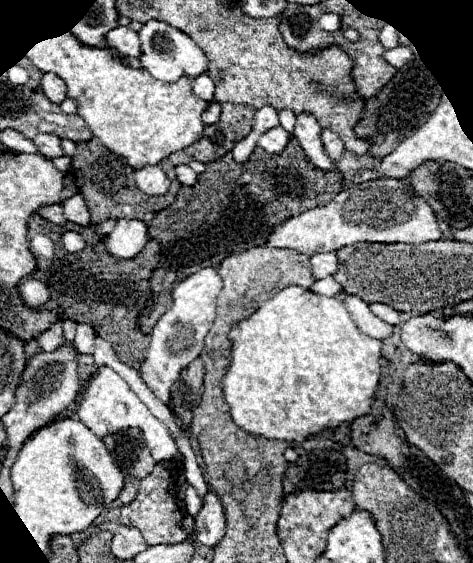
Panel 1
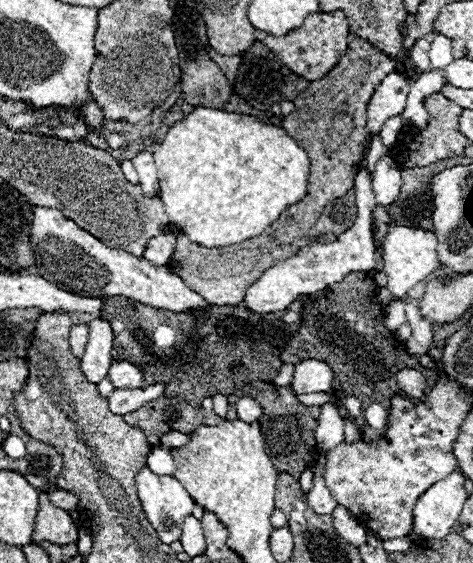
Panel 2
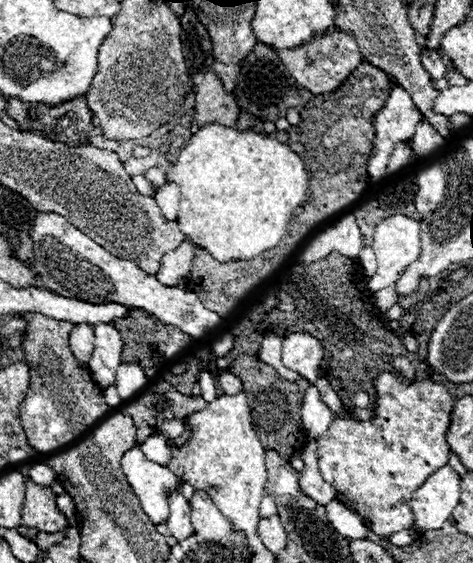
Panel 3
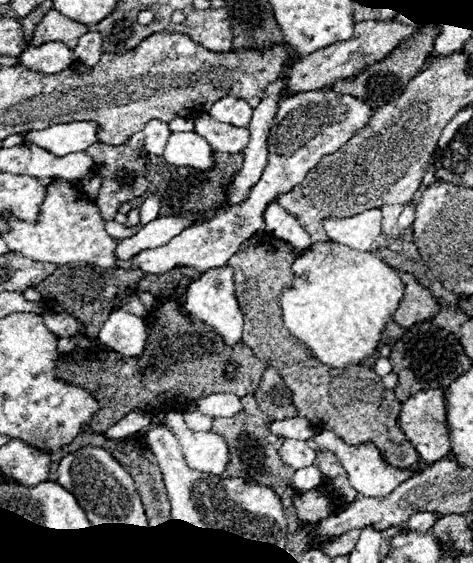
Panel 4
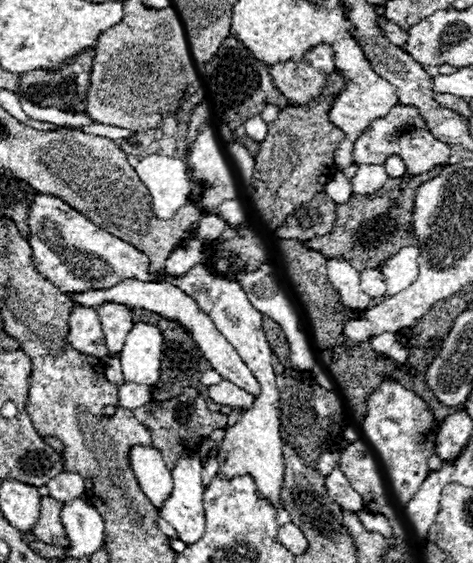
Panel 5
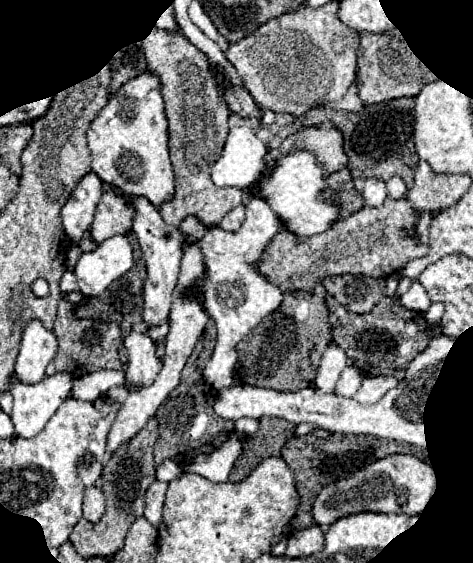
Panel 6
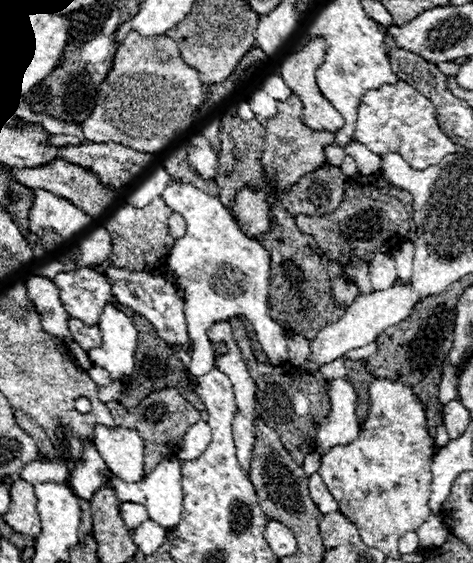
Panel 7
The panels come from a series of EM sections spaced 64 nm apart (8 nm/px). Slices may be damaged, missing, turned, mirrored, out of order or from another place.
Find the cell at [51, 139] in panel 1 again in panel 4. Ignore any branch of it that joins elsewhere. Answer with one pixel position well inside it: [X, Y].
[7, 302]

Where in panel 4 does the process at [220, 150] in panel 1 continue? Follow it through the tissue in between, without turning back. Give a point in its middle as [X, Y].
[122, 170]

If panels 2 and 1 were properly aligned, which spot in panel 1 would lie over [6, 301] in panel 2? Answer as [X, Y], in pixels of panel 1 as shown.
[418, 138]

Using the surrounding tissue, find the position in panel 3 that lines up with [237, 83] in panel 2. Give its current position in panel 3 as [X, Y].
[244, 93]

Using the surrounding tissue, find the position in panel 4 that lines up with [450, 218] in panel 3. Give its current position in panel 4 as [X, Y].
[216, 511]

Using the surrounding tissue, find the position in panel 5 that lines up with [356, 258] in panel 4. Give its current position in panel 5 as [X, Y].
[192, 169]

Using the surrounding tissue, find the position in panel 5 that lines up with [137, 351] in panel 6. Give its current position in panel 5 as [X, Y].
[227, 393]

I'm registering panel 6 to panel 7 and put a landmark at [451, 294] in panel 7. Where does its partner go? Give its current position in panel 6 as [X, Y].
[385, 444]

